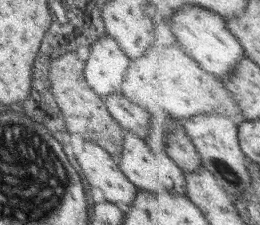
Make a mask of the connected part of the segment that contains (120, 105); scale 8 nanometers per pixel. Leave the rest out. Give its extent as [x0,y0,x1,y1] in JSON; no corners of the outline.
[103,94,150,140]

